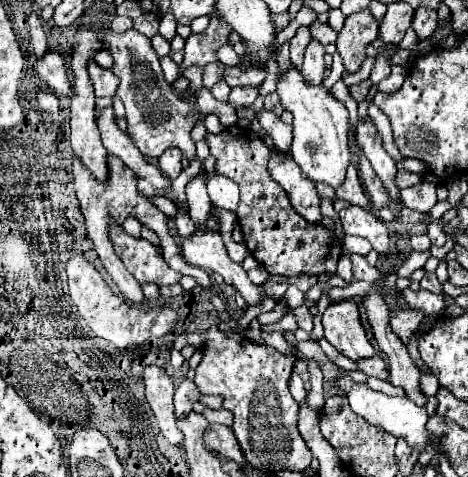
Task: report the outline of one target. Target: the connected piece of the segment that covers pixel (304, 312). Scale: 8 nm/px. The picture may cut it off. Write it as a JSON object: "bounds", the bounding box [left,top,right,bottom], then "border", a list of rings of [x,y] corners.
{"bounds":[290,305,313,333],"border":[[[302,305],[294,309],[290,308],[290,311],[294,313],[298,327],[311,333],[313,329],[313,316],[310,314],[309,309]]]}

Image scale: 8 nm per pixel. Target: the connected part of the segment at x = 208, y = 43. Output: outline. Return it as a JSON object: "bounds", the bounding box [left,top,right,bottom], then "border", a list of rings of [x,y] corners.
{"bounds":[171,14,232,94],"border":[[[212,14],[212,20],[208,24],[208,28],[200,34],[190,34],[186,40],[186,48],[184,48],[184,60],[178,66],[180,70],[179,78],[171,84],[172,90],[179,94],[180,91],[186,90],[189,81],[183,76],[184,70],[190,66],[204,66],[216,58],[216,50],[222,44],[228,44],[228,34],[232,32],[230,26],[224,26],[218,18],[218,14]]]}

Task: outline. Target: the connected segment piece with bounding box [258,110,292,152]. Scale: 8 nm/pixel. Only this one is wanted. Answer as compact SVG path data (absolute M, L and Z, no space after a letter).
M262 110L258 114L260 126L264 128L264 132L274 140L274 146L282 152L290 152L290 144L292 144L292 126L284 124L278 116L274 116L268 110Z

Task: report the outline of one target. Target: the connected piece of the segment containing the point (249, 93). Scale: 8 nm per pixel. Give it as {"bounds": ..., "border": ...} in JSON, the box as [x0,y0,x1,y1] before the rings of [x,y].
{"bounds":[230,88,258,108],"border":[[[232,88],[230,92],[230,104],[234,108],[248,108],[258,96],[258,88]]]}

